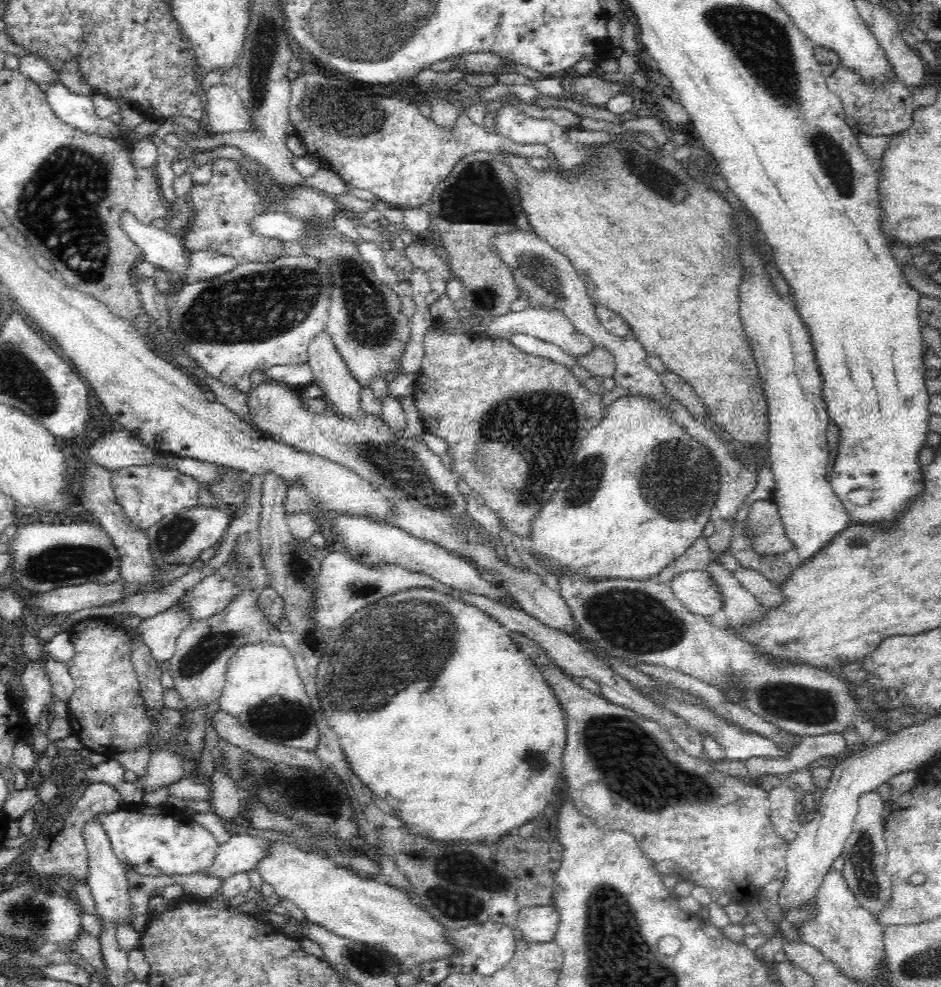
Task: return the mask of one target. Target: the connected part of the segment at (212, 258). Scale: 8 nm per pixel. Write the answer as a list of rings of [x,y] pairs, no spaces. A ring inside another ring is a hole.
[[[202,248],[190,252],[191,269],[187,278],[181,283],[190,283],[199,280],[218,279],[219,276],[233,271],[239,265],[233,256],[226,256],[218,252],[212,252]]]

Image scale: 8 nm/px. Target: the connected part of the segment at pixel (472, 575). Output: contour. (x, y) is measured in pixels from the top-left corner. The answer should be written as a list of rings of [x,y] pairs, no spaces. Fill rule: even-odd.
[[[345,515],[335,522],[333,532],[337,534],[337,538],[332,540],[332,543],[342,540],[343,544],[347,546],[347,550],[351,551],[351,555],[361,558],[366,564],[378,564],[378,562],[401,564],[414,572],[431,574],[448,586],[486,595],[490,599],[496,600],[496,591],[490,587],[488,581],[481,577],[476,566],[466,562],[466,559],[462,559],[458,555],[447,553],[438,546],[416,540],[398,528],[372,521],[364,516]]]

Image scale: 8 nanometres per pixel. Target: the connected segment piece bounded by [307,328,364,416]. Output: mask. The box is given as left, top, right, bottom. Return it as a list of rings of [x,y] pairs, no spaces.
[[[322,328],[311,340],[307,349],[307,358],[310,369],[314,373],[312,379],[312,385],[316,385],[323,390],[325,395],[332,404],[334,404],[335,410],[343,412],[344,414],[351,414],[354,416],[359,410],[359,393],[363,390],[362,384],[358,383],[348,363],[338,349],[336,344],[332,341],[330,333],[326,331],[326,328]]]

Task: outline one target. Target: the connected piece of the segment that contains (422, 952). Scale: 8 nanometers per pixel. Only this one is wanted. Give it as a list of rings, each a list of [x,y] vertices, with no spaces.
[[[278,840],[265,842],[262,858],[255,864],[254,870],[258,872],[262,881],[274,887],[279,898],[292,902],[305,914],[305,920],[320,926],[328,932],[340,937],[351,939],[368,946],[378,945],[378,949],[386,949],[401,960],[405,968],[412,969],[430,958],[442,958],[449,953],[449,947],[443,938],[443,927],[431,917],[426,910],[420,908],[418,902],[406,899],[396,889],[383,884],[380,879],[365,880],[360,878],[352,869],[340,868],[333,860],[321,857],[310,852],[304,852],[295,844],[284,844]]]

